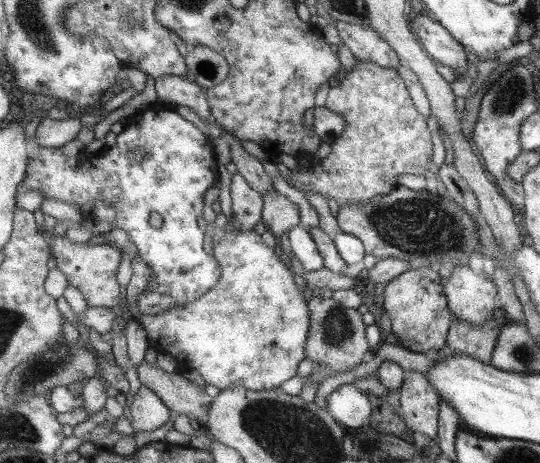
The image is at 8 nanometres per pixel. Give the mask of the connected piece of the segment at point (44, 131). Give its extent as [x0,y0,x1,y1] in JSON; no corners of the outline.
[35,116,80,147]

